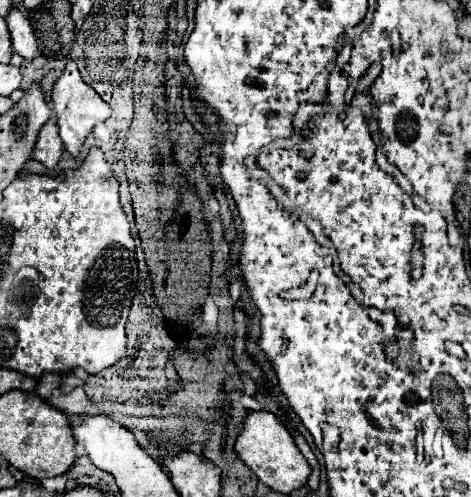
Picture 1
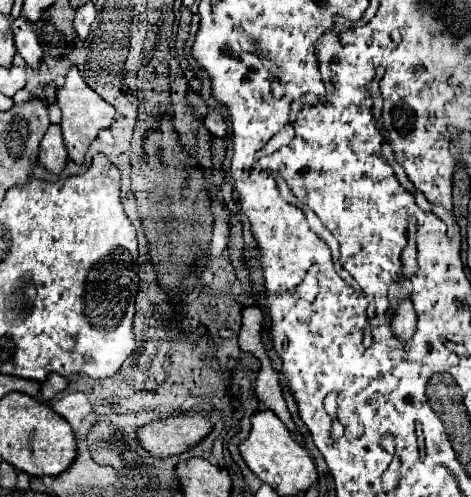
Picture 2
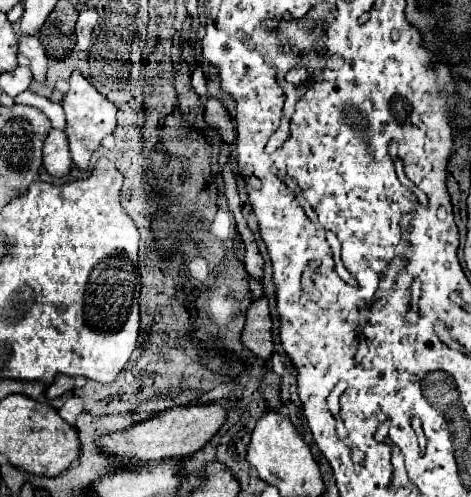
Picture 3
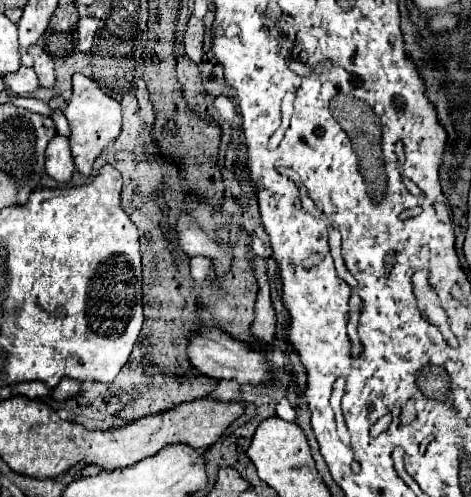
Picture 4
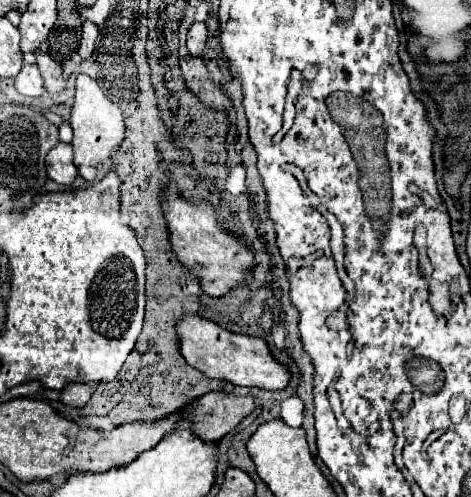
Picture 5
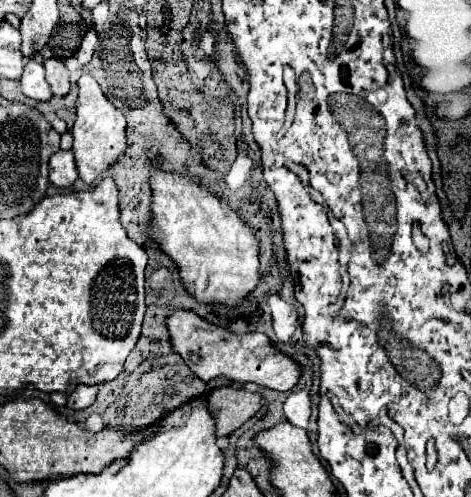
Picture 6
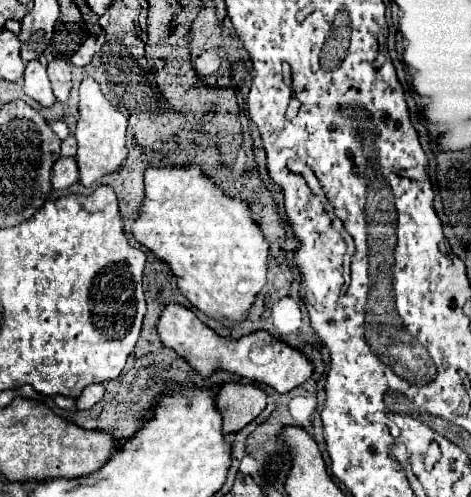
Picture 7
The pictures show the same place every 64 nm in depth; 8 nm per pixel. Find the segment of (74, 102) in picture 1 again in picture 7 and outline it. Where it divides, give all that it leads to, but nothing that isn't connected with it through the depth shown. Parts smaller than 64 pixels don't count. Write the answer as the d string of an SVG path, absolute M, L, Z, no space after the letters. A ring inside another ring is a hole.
M84 78L80 84L80 120L76 126L76 140L78 140L76 162L80 168L80 182L84 186L92 186L102 176L120 170L122 162L128 158L126 126L128 118L104 98L98 82L94 82L92 78Z

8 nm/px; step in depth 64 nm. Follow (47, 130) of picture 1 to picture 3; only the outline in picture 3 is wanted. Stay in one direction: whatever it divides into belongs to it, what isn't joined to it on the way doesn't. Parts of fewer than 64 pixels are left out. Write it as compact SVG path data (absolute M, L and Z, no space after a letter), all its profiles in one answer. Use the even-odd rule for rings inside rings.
M50 130L44 142L44 168L56 178L68 176L68 172L72 170L68 140L62 130Z

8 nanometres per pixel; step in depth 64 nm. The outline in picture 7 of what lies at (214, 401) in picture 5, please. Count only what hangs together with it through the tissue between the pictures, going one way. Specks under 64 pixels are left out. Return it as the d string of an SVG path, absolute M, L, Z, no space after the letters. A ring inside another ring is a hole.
M224 384L216 404L224 418L224 432L238 432L266 408L266 392L254 384Z

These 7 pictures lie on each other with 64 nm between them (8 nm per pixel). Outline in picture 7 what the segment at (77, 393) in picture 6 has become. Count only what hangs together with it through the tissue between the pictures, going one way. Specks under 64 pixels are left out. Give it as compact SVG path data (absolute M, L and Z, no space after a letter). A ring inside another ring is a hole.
M92 384L92 386L84 388L82 396L76 400L78 410L88 410L88 408L92 408L94 404L98 404L98 402L104 398L104 392L106 392L104 384Z

